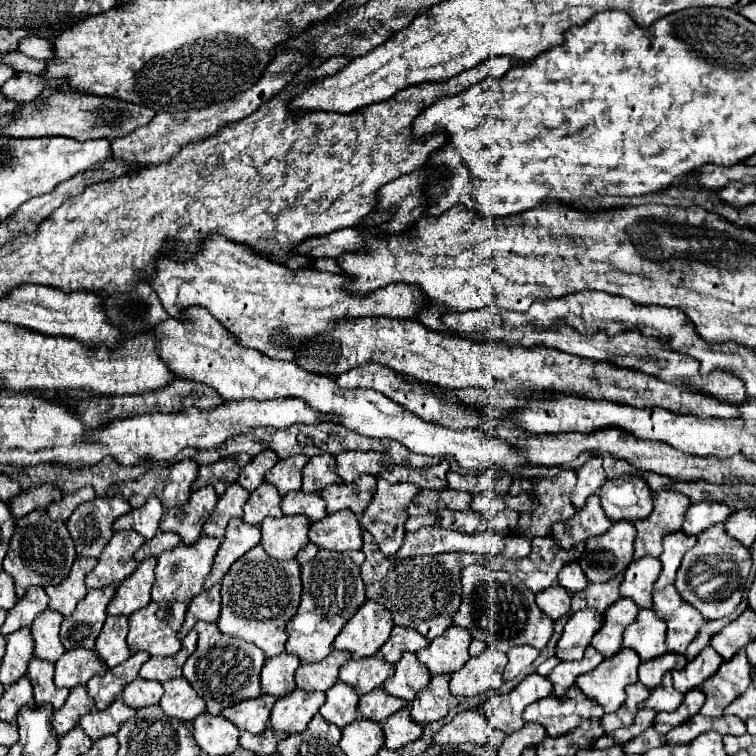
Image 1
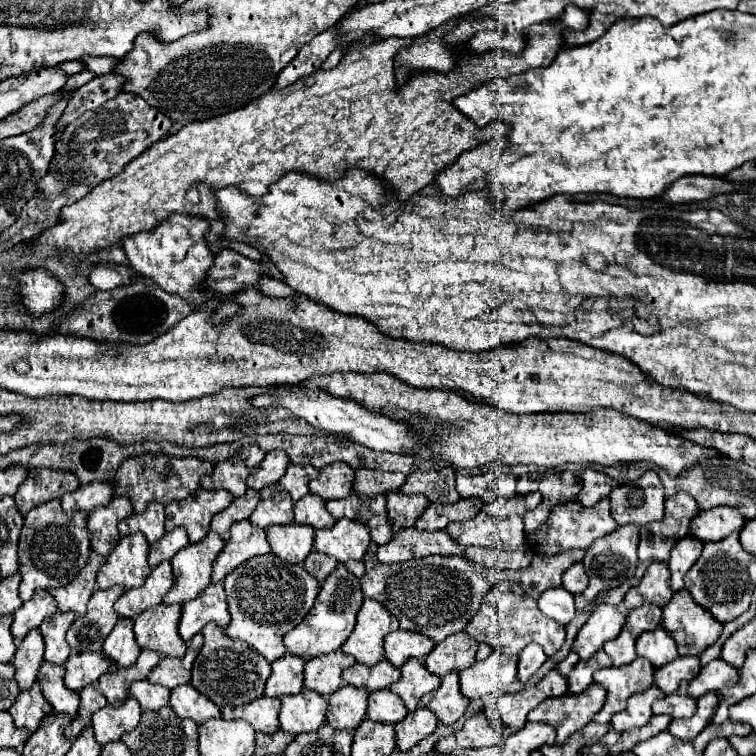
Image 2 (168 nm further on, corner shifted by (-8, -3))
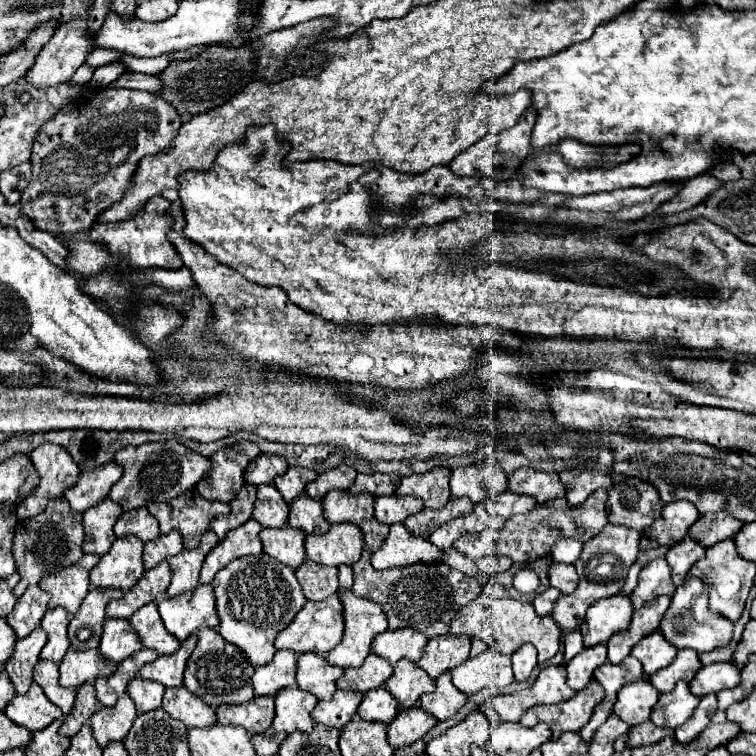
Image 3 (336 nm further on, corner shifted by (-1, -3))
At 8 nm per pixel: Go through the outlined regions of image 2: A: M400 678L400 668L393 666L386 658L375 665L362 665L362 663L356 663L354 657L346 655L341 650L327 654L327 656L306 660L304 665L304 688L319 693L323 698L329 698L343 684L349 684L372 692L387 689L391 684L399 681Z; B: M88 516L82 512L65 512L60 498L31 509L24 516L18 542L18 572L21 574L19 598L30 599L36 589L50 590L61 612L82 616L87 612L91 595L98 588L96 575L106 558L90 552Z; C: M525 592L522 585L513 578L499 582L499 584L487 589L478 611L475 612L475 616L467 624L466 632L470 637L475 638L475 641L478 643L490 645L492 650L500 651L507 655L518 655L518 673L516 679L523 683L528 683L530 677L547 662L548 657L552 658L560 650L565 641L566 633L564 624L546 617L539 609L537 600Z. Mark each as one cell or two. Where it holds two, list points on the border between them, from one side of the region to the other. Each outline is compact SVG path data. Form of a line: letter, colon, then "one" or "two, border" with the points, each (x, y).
A: two, border (356, 664), (346, 667), (341, 672), (343, 683)
B: two, border (90, 552), (88, 559), (70, 582), (50, 590)
C: two, border (518, 654), (528, 643), (535, 642), (548, 656)

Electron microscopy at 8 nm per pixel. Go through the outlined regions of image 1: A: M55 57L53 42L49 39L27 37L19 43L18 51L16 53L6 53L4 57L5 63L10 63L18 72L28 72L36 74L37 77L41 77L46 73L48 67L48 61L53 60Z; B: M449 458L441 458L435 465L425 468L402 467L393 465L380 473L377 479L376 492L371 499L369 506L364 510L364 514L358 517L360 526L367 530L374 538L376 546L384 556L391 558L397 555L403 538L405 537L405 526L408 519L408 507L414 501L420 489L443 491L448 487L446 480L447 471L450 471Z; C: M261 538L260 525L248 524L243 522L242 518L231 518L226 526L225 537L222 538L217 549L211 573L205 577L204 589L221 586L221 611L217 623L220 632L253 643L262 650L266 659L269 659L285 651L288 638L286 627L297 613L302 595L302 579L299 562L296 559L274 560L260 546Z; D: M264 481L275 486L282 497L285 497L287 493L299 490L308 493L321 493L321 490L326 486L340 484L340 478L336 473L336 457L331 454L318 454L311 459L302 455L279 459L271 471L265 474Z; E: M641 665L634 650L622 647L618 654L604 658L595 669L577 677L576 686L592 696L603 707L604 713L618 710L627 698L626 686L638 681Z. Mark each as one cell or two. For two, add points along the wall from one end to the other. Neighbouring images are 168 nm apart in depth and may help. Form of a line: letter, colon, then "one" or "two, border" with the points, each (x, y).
A: two, border (18, 51), (20, 50), (33, 58), (47, 61)
B: two, border (380, 477), (392, 483), (409, 481), (420, 488)
C: two, border (259, 545), (251, 547), (239, 557), (228, 568), (219, 582), (220, 584)
D: two, border (310, 459), (301, 471), (302, 489)
E: one

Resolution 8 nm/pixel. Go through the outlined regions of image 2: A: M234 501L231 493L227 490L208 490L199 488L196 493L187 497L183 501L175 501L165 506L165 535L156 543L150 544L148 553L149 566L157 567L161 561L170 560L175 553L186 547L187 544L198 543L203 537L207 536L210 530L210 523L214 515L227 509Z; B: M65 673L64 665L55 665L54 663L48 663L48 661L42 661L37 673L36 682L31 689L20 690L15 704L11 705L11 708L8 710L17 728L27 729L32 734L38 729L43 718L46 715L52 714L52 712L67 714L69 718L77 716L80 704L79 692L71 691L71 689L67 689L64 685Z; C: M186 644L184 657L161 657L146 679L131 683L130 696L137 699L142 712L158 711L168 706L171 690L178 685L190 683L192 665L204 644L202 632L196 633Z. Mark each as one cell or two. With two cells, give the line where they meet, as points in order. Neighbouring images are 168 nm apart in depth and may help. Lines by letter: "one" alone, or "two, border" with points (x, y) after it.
A: two, border (166, 532), (178, 526), (186, 533), (189, 543)
B: two, border (36, 681), (42, 696), (54, 711)
C: two, border (145, 680), (156, 684), (163, 684), (170, 690)

